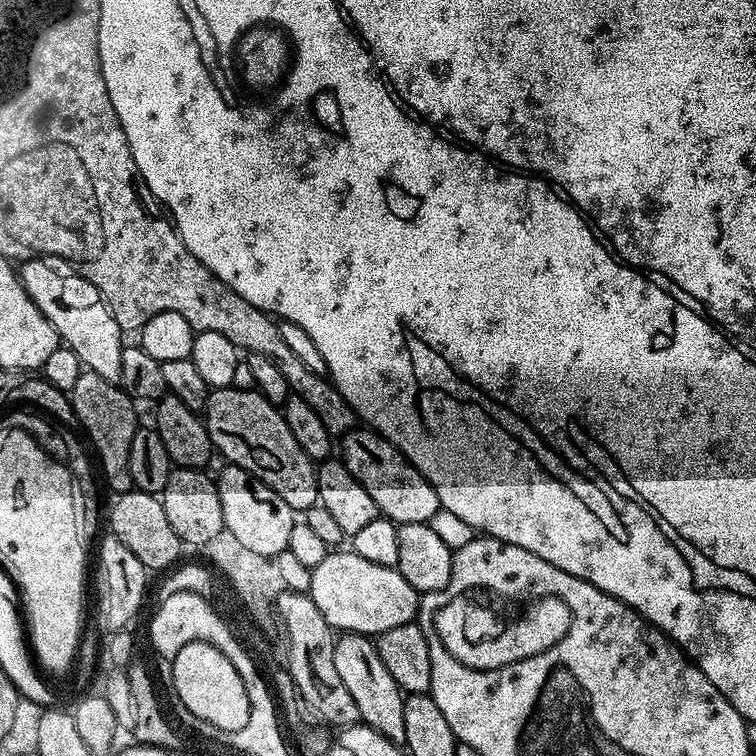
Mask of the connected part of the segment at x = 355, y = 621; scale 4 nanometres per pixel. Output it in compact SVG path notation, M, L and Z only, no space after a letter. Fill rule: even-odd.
M344 550L329 551L328 556L311 569L307 592L333 630L344 634L359 632L361 636L376 638L381 632L394 630L394 626L411 624L417 619L421 593L416 592L406 578L402 578L396 567L375 564L354 550L340 551Z

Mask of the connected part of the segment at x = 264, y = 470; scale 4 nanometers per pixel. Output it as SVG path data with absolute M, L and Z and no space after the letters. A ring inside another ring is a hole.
M234 387L215 389L208 397L206 423L213 449L219 455L221 452L227 463L237 464L263 484L271 484L283 500L295 501L295 496L302 495L308 484L310 488L313 483L314 460L294 438L283 411L259 391Z

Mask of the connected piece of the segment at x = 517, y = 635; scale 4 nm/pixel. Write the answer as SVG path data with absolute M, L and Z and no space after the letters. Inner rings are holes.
M551 594L543 595L530 615L508 625L500 632L500 620L486 606L469 595L452 599L436 612L435 628L443 645L466 666L472 669L500 669L502 666L524 661L543 650L556 645L569 632L572 625L572 611L563 599Z

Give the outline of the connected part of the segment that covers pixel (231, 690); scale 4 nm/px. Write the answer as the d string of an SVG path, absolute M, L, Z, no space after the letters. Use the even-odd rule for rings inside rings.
M190 642L175 649L170 660L170 671L176 697L183 702L186 710L190 710L190 714L202 718L209 729L217 728L217 733L223 734L237 732L246 726L250 718L246 686L242 686L238 670L234 670L230 658L226 658L222 650L206 642Z

